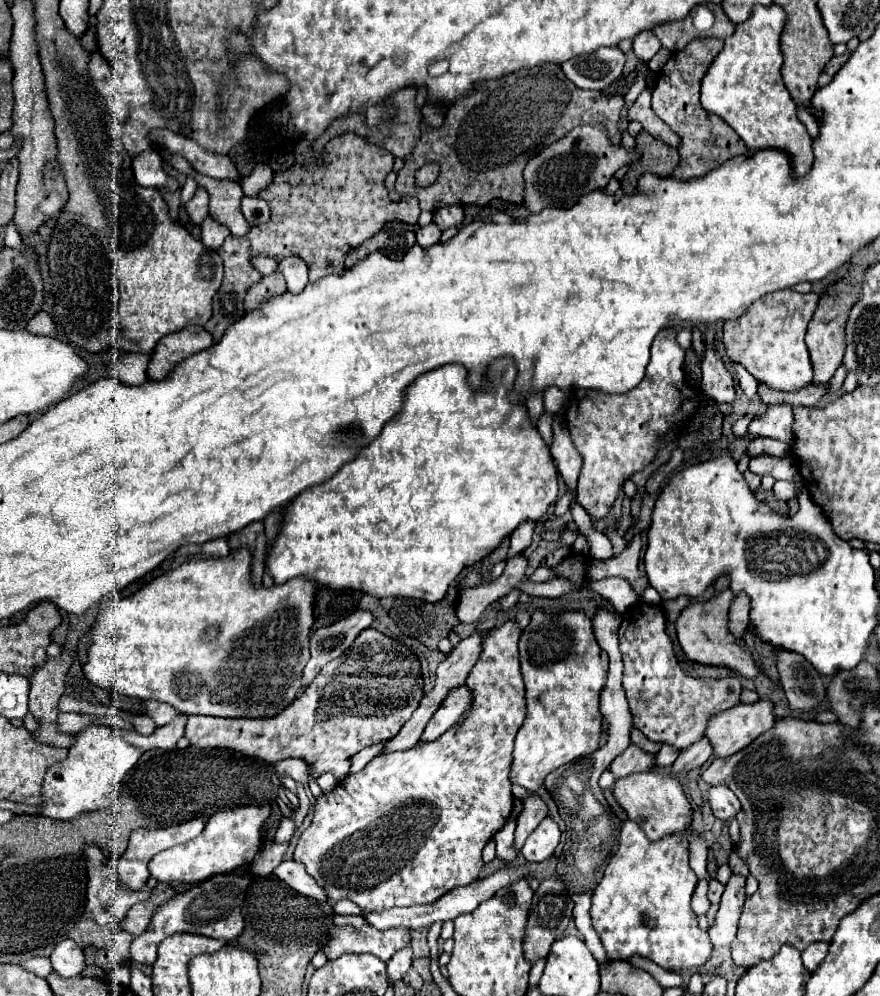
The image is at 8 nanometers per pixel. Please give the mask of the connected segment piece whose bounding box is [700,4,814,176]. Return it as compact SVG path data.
M778 4L770 6L756 6L750 14L750 18L742 24L736 26L734 34L726 38L726 44L722 52L716 56L712 66L708 68L704 80L702 80L702 90L700 90L700 100L702 106L708 108L708 112L720 116L742 140L750 150L762 150L762 148L778 148L786 150L792 156L794 170L796 174L806 174L812 166L812 140L810 134L806 132L804 124L796 118L796 104L788 92L788 88L782 82L780 68L782 68L782 52L780 52L780 30L784 26L786 12Z

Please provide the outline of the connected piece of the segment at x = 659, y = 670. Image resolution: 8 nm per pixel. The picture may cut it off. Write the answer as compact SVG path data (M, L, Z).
M638 602L636 606L628 608L622 616L620 624L620 652L624 660L624 692L630 704L630 712L634 716L634 728L642 730L646 738L662 744L670 744L676 750L684 750L698 742L704 736L704 724L710 714L734 708L740 704L740 680L738 676L726 676L726 678L692 678L688 676L680 664L676 662L674 650L672 650L672 640L666 634L666 620L662 614L660 606L650 606L644 602Z

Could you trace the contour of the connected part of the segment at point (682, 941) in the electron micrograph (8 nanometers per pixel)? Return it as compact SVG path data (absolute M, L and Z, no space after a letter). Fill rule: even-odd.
M628 820L622 824L620 846L610 858L602 882L594 890L590 908L592 928L598 932L610 960L642 956L656 962L664 970L678 972L684 968L700 966L710 958L712 946L708 942L708 934L698 928L698 918L690 908L690 898L696 890L698 880L688 864L688 854L688 840L680 832L668 838L664 836L660 840L648 840L636 822Z

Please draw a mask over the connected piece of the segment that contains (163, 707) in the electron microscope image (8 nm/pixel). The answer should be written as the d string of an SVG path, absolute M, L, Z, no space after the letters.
M146 700L144 702L144 712L148 718L152 718L156 722L158 728L174 722L174 718L180 716L180 712L176 712L172 706L164 704L164 702L158 702L158 700Z

